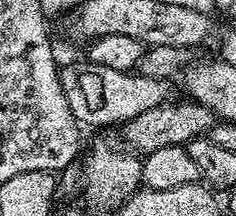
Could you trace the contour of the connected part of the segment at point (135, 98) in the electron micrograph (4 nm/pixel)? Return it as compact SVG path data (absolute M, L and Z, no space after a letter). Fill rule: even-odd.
M88 60L62 65L59 73L63 96L67 96L67 104L78 123L84 125L86 122L89 126L101 126L97 128L113 128L116 122L127 124L135 116L147 112L147 108L155 108L167 100L166 83L160 78L127 70L115 72L115 68L103 68L103 64Z

